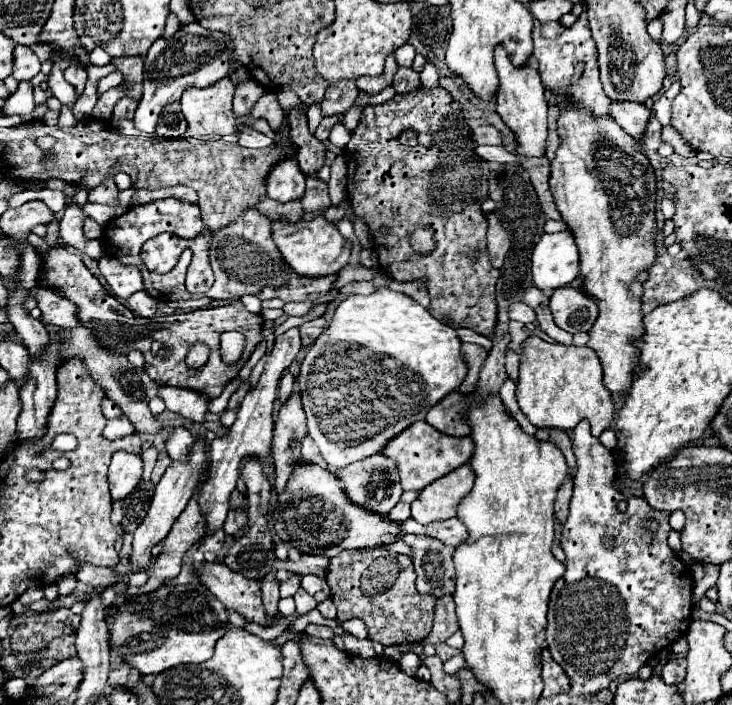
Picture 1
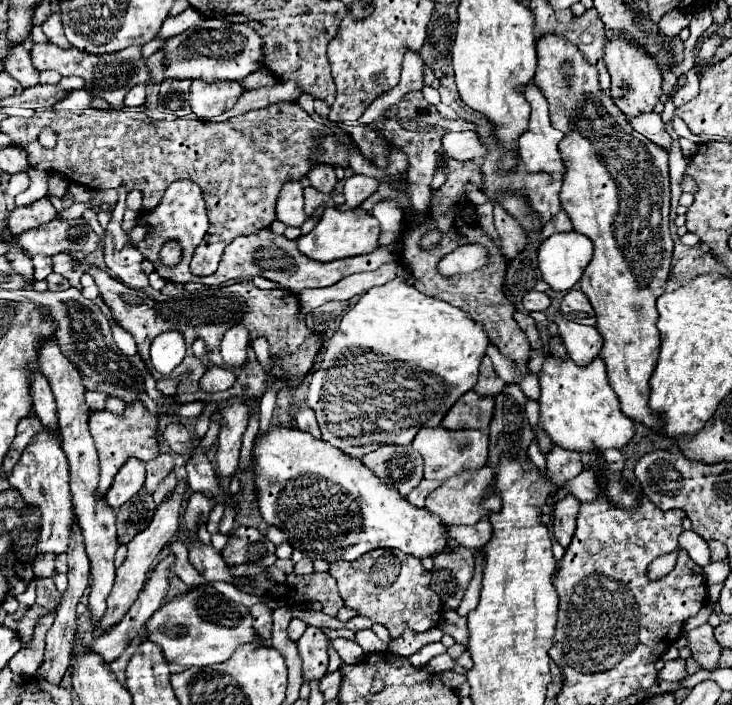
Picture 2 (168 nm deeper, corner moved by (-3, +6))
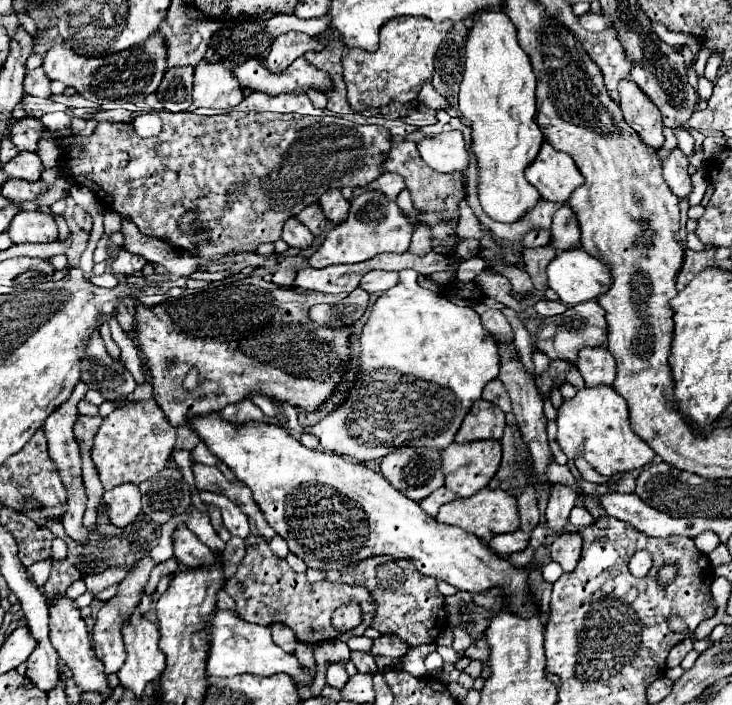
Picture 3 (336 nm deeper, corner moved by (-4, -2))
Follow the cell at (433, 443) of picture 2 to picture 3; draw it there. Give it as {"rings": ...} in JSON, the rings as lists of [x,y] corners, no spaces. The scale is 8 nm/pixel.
{"rings":[[[474,440],[470,444],[456,444],[452,442],[450,446],[440,450],[440,460],[442,460],[442,474],[444,474],[444,486],[458,496],[466,498],[472,496],[474,492],[482,490],[488,486],[492,476],[498,470],[502,458],[502,448],[498,440]]]}

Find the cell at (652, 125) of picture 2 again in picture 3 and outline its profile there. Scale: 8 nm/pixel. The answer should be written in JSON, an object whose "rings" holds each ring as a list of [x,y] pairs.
{"rings":[[[680,148],[670,150],[670,156],[662,160],[662,176],[678,198],[686,198],[690,194],[688,158],[684,156],[684,152]]]}

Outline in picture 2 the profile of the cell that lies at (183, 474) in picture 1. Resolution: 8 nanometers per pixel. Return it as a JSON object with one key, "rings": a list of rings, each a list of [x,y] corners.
{"rings":[[[179,482],[175,494],[173,494],[169,500],[165,500],[165,502],[157,508],[157,512],[155,512],[153,522],[149,524],[149,528],[143,530],[141,534],[137,534],[137,536],[129,542],[129,546],[127,546],[129,552],[127,552],[125,562],[117,568],[115,584],[113,584],[113,590],[111,590],[111,594],[109,594],[109,600],[107,600],[107,612],[105,612],[105,616],[101,618],[101,628],[99,628],[99,632],[107,632],[107,630],[113,628],[115,624],[119,624],[119,622],[123,620],[123,616],[129,612],[131,604],[137,600],[137,596],[139,596],[139,592],[141,592],[141,588],[143,588],[143,584],[145,584],[145,580],[147,580],[147,572],[149,572],[153,560],[157,558],[157,554],[163,550],[163,546],[171,540],[171,536],[173,536],[173,534],[177,532],[177,528],[179,528],[179,514],[181,514],[183,494],[185,494],[185,486]]]}

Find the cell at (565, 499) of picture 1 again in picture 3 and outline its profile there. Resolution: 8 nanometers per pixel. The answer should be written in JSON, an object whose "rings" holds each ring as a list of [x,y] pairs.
{"rings":[[[562,532],[550,546],[552,560],[556,560],[564,568],[564,572],[572,572],[576,568],[580,550],[582,550],[582,538],[578,532]]]}

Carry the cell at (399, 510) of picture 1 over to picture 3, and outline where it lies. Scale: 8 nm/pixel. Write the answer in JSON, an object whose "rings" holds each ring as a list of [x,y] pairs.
{"rings":[[[438,488],[438,490],[434,490],[430,496],[426,496],[426,498],[422,498],[418,504],[420,504],[420,508],[428,514],[428,516],[436,516],[438,514],[438,508],[442,506],[442,504],[446,504],[446,502],[450,502],[450,500],[454,500],[456,498],[456,494],[454,492],[450,492],[448,488]]]}

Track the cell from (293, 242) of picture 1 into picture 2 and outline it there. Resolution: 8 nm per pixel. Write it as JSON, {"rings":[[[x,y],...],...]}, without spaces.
{"rings":[[[325,208],[319,224],[313,228],[313,232],[301,236],[297,240],[299,250],[317,262],[331,262],[337,258],[347,258],[347,256],[359,256],[359,254],[369,254],[375,250],[375,244],[379,246],[379,222],[371,212],[365,212],[363,208],[355,210],[337,210],[337,208]]]}

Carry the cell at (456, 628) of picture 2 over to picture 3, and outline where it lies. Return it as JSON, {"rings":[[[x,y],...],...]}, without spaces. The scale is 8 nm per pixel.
{"rings":[[[482,638],[482,640],[476,640],[474,644],[470,644],[464,654],[466,654],[470,660],[482,660],[482,662],[486,662],[486,652],[488,652],[486,640]]]}

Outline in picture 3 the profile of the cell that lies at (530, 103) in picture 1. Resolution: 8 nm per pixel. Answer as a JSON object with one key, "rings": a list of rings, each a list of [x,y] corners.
{"rings":[[[542,142],[538,156],[526,166],[524,174],[526,174],[526,180],[540,192],[540,196],[546,200],[552,200],[552,202],[566,202],[568,196],[572,194],[572,190],[584,182],[574,160],[568,154],[554,150],[548,142]]]}

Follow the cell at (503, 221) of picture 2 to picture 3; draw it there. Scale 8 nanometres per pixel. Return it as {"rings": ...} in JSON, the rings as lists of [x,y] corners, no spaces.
{"rings":[[[552,246],[542,248],[522,248],[520,258],[524,262],[526,272],[530,274],[536,290],[546,290],[546,264],[556,256],[556,250]]]}

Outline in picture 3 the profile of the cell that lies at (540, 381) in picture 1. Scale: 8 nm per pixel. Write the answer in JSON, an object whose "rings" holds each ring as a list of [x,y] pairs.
{"rings":[[[602,384],[596,388],[582,388],[574,398],[564,398],[562,406],[558,408],[556,424],[556,442],[568,456],[568,462],[576,460],[580,448],[580,456],[604,476],[638,470],[650,464],[654,458],[654,452],[648,448],[648,444],[632,432],[626,400],[612,386]]]}

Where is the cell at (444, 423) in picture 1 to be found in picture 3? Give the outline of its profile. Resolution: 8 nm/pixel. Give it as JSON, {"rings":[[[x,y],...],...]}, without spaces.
{"rings":[[[476,400],[470,412],[466,414],[460,430],[456,432],[454,442],[474,442],[484,438],[500,440],[504,426],[506,426],[506,416],[498,406],[486,400]]]}

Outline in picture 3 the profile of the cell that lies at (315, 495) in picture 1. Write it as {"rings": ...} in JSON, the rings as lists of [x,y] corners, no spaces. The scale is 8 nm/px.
{"rings":[[[214,414],[206,416],[206,420],[194,420],[190,424],[206,442],[210,452],[228,464],[234,476],[252,490],[254,502],[262,510],[266,522],[288,542],[290,552],[302,558],[308,568],[328,572],[342,570],[372,556],[408,558],[424,576],[444,580],[458,590],[476,594],[486,592],[492,586],[500,586],[502,592],[510,592],[510,604],[514,604],[514,612],[522,612],[522,616],[530,616],[530,612],[538,610],[530,596],[526,596],[526,568],[512,568],[508,560],[502,560],[498,554],[490,552],[478,536],[468,534],[462,528],[440,524],[436,518],[426,516],[418,502],[402,496],[402,492],[392,488],[380,472],[368,468],[366,464],[350,462],[338,454],[306,448],[292,438],[286,428],[268,422],[234,428],[234,424],[224,424],[224,420],[218,420],[218,414]]]}

